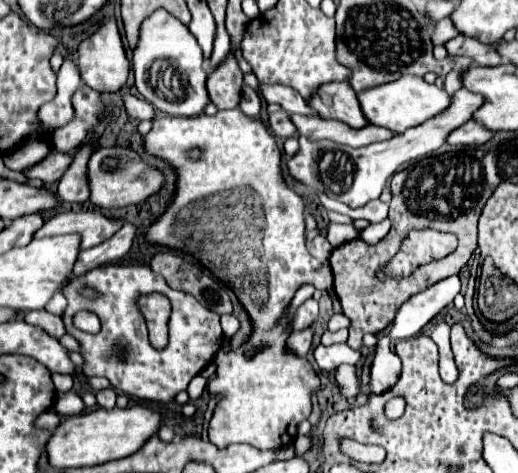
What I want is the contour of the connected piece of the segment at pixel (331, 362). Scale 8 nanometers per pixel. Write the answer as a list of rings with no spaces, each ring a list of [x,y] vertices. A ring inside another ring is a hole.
[[[319,345],[315,351],[313,351],[313,355],[315,355],[315,361],[317,361],[317,365],[319,365],[319,369],[323,371],[323,373],[333,373],[339,365],[343,365],[343,363],[351,363],[351,365],[355,365],[355,363],[359,363],[359,359],[361,359],[361,353],[359,351],[355,351],[355,349],[351,349],[349,345],[331,345],[331,347],[325,347],[325,345]]]

